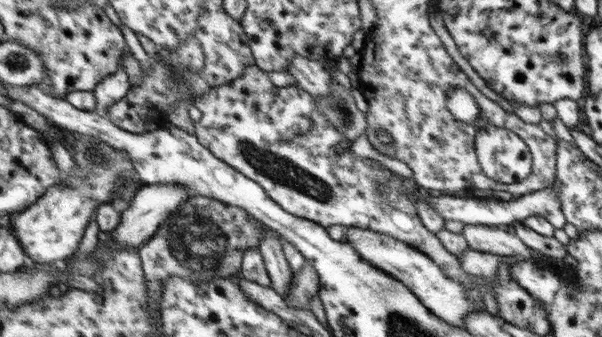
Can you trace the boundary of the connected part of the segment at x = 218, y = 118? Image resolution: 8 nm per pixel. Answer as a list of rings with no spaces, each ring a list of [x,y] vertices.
[[[255,65],[247,68],[243,77],[222,86],[212,86],[199,94],[195,105],[201,110],[201,119],[196,123],[199,144],[245,177],[257,182],[287,213],[311,220],[326,229],[332,225],[367,228],[402,240],[423,255],[430,256],[451,280],[463,283],[463,287],[470,292],[471,301],[475,301],[481,312],[486,311],[481,292],[472,277],[462,269],[459,259],[443,247],[442,240],[422,223],[416,204],[403,192],[387,184],[389,179],[375,160],[351,155],[352,142],[323,115],[317,99],[310,92],[297,86],[279,87]]]

